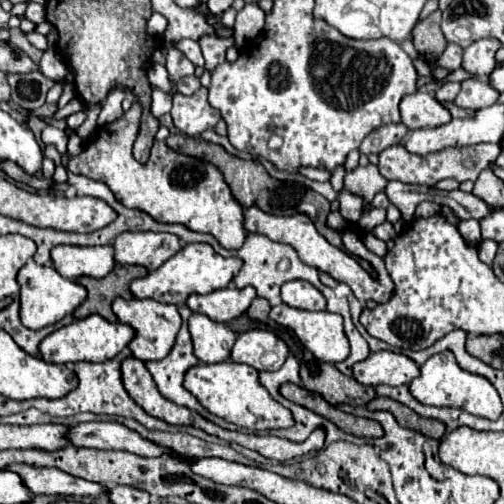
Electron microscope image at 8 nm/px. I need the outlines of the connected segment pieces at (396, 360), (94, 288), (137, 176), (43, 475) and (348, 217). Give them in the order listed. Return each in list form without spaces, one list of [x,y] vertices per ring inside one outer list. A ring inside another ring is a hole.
[[[377,351],[353,365],[353,377],[363,385],[405,385],[419,375],[415,361],[401,353]]]
[[[117,265],[113,269],[113,273],[109,273],[103,279],[93,279],[93,277],[79,277],[77,283],[83,285],[87,289],[87,299],[73,311],[75,319],[83,319],[89,315],[101,315],[107,321],[115,321],[115,315],[111,313],[111,303],[115,297],[123,297],[129,299],[129,281],[137,279],[137,277],[145,277],[147,269],[139,267],[139,265]],[[115,271],[125,271],[125,277],[121,277]]]
[[[135,99],[131,109],[117,121],[97,129],[97,135],[85,145],[83,153],[69,159],[67,169],[75,175],[85,175],[105,183],[121,205],[141,209],[159,223],[181,223],[197,233],[213,235],[225,249],[239,249],[247,237],[243,227],[243,209],[233,199],[221,171],[201,159],[171,151],[163,141],[155,141],[149,159],[139,163],[131,153],[139,131],[139,117],[141,105]]]
[[[9,465],[9,469],[13,469],[13,473],[21,473],[21,477],[25,477],[25,485],[29,485],[29,489],[33,489],[33,493],[45,493],[45,495],[63,495],[63,497],[71,497],[71,495],[103,495],[107,489],[99,483],[91,483],[85,479],[77,479],[69,473],[63,473],[59,469],[37,469],[37,467],[29,467],[29,465]]]
[[[343,189],[341,195],[339,195],[339,203],[341,203],[339,213],[343,215],[343,219],[347,223],[357,223],[359,217],[361,217],[361,197]]]

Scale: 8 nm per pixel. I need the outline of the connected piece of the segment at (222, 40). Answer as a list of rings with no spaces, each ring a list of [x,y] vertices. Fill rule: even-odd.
[[[207,35],[199,39],[201,45],[201,53],[205,57],[205,71],[213,73],[213,69],[217,69],[217,65],[221,65],[225,61],[225,51],[229,47],[235,45],[235,41],[231,37],[219,37],[219,35]]]

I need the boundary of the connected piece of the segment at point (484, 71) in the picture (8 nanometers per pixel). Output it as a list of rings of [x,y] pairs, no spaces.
[[[481,39],[463,49],[461,67],[471,73],[475,79],[487,79],[491,69],[497,65],[495,51],[501,47],[495,39]]]

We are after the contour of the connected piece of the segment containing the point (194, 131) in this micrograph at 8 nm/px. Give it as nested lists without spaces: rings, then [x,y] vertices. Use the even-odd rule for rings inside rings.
[[[201,87],[193,95],[175,93],[171,117],[173,117],[175,127],[189,137],[199,137],[203,131],[213,129],[217,125],[217,121],[221,119],[219,111],[207,103],[205,87]]]

